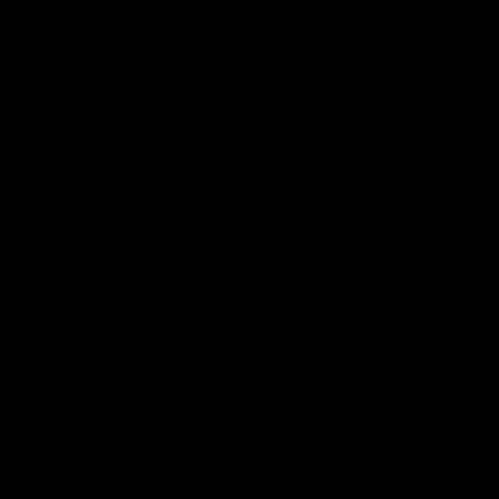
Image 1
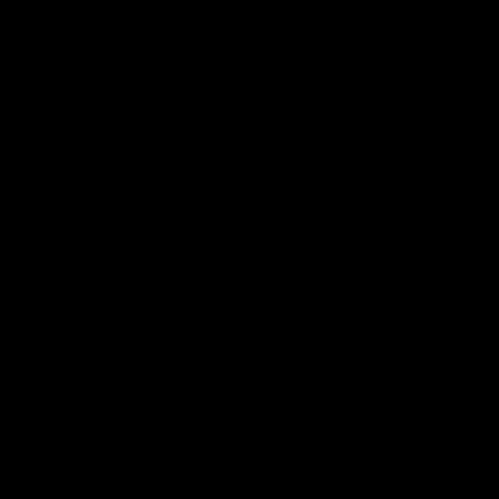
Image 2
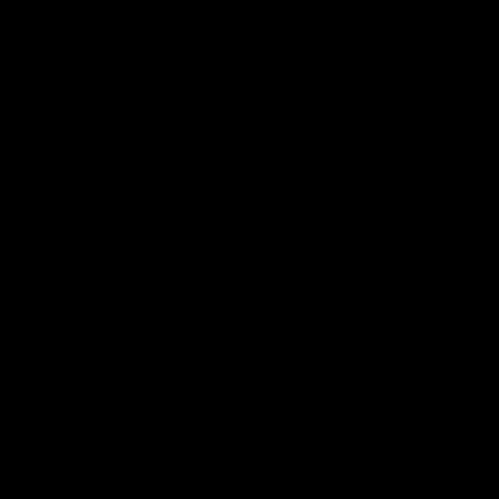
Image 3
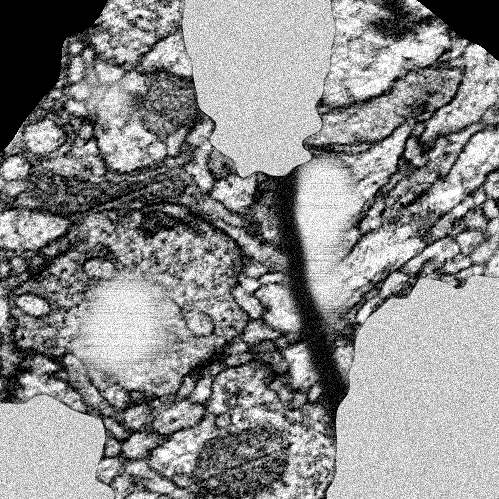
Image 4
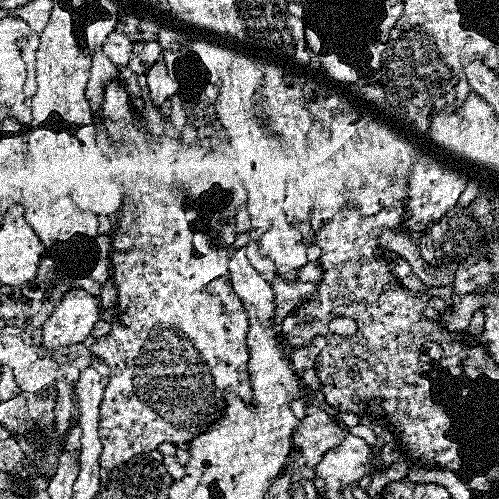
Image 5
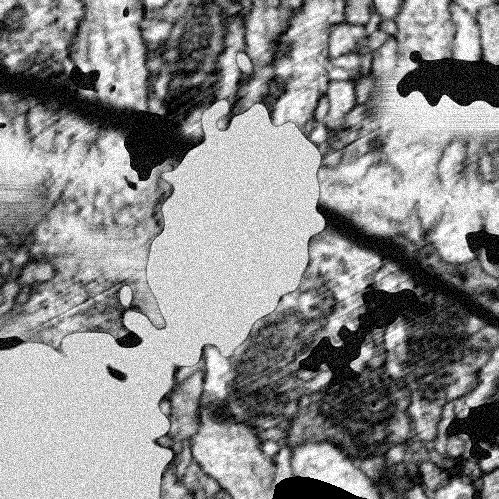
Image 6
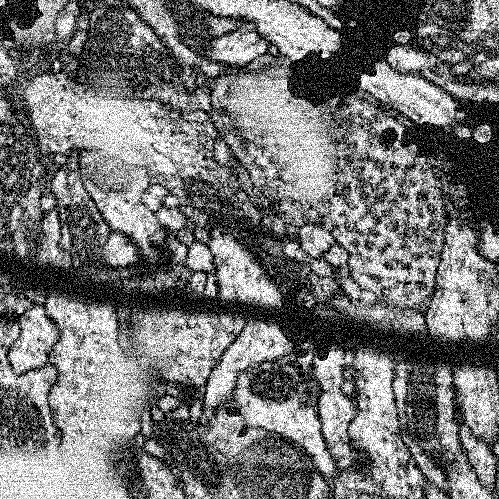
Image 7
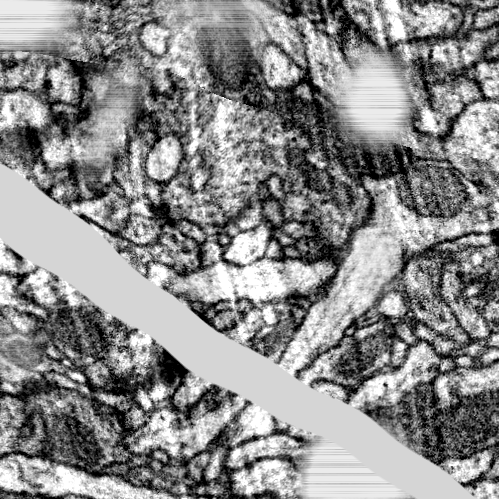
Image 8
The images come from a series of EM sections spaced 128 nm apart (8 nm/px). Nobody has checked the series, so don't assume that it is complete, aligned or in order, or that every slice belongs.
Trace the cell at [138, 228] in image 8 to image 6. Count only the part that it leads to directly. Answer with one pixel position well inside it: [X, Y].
[183, 423]

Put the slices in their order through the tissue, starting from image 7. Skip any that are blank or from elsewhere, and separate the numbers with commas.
7, 5, 6, 4, 8

